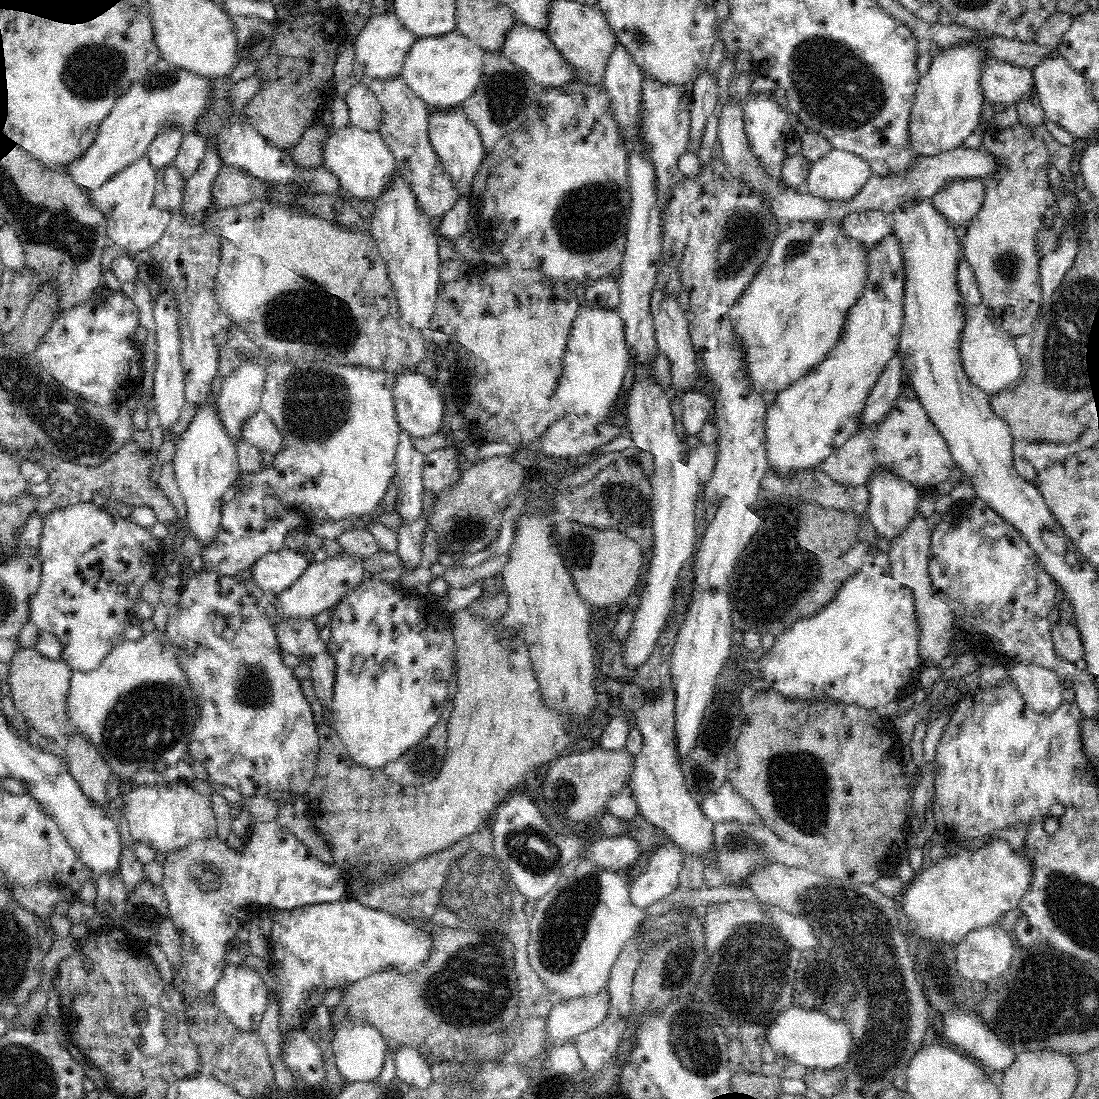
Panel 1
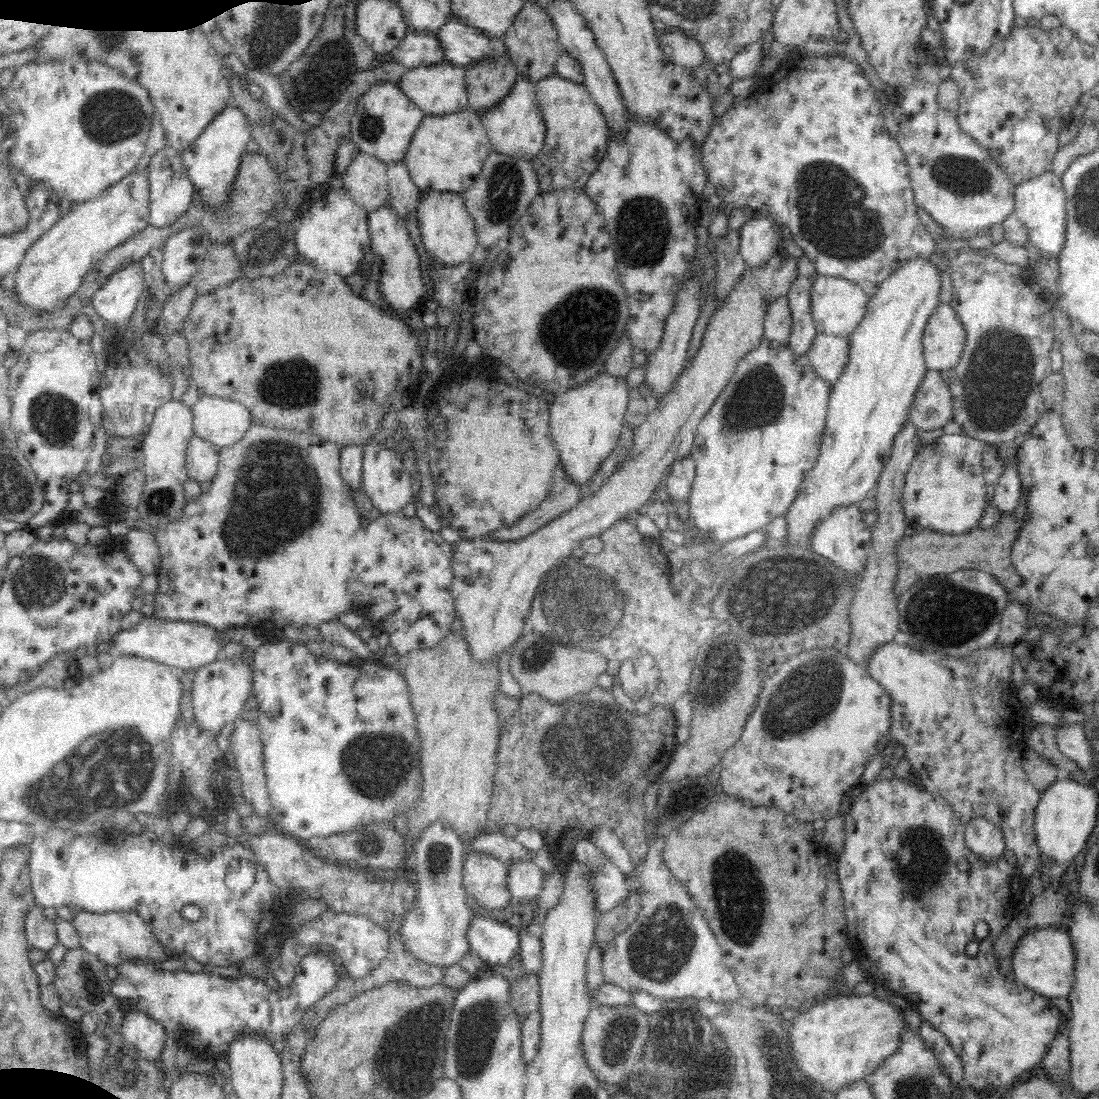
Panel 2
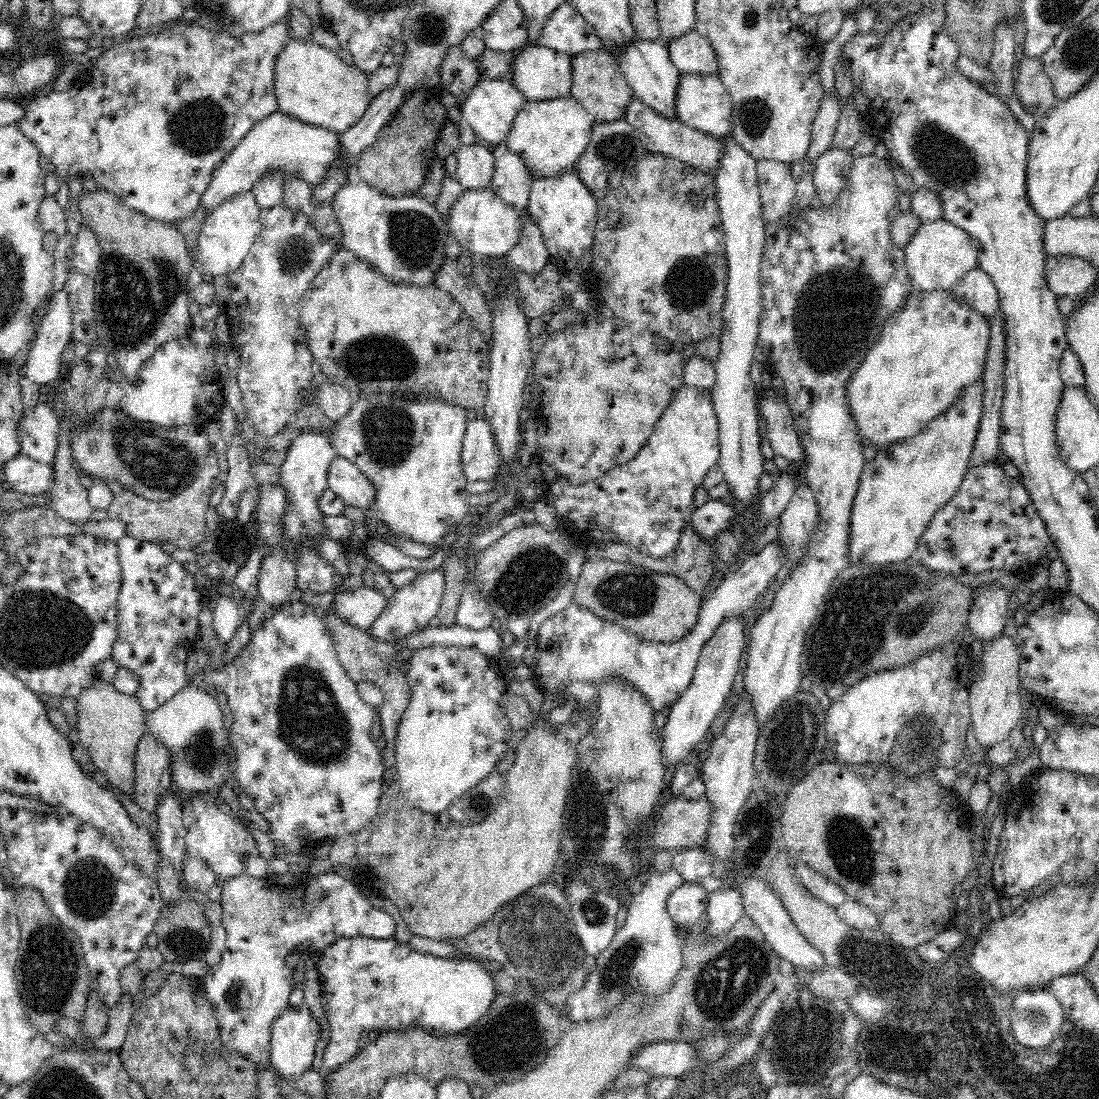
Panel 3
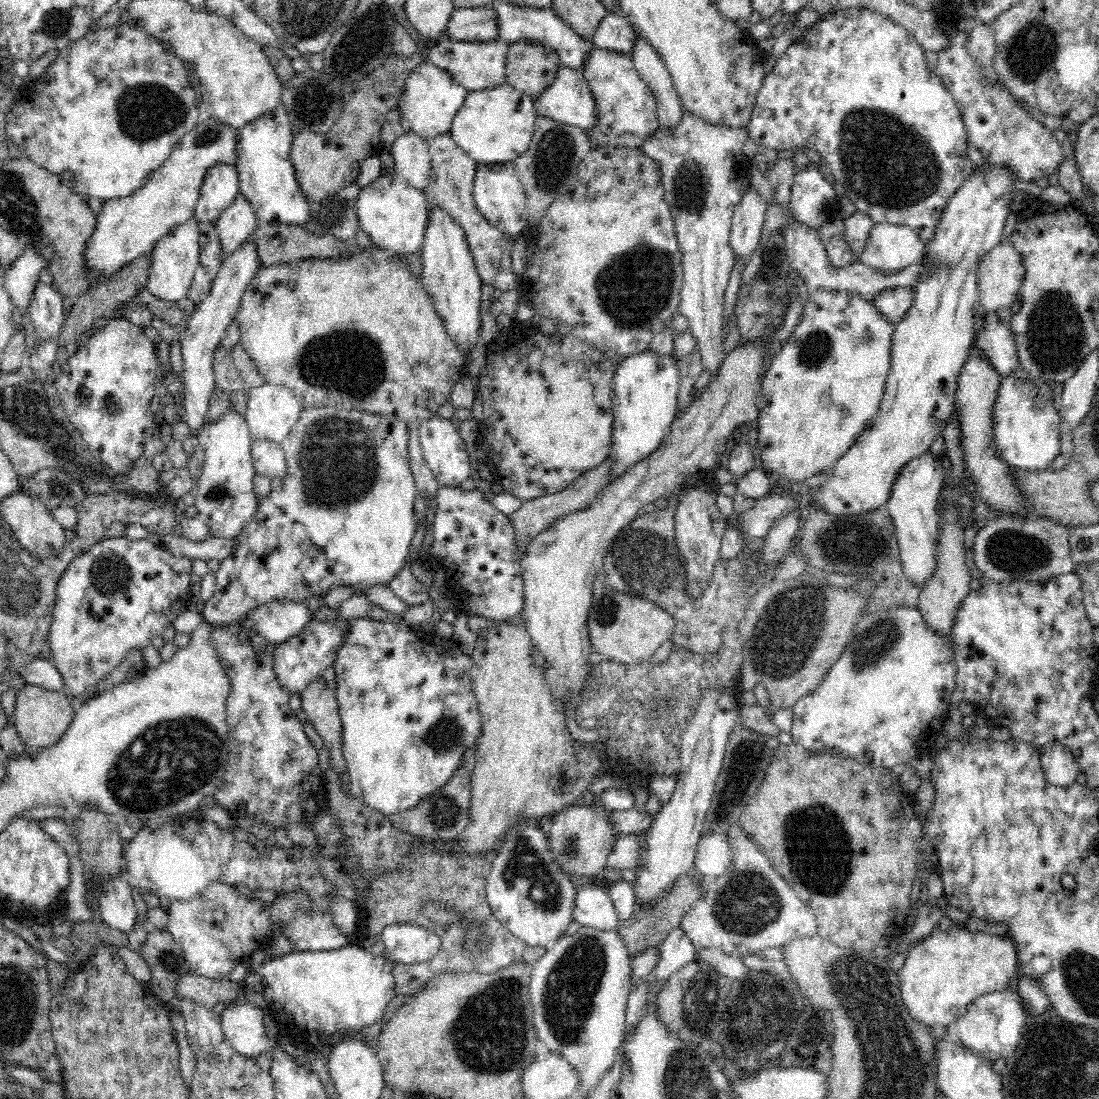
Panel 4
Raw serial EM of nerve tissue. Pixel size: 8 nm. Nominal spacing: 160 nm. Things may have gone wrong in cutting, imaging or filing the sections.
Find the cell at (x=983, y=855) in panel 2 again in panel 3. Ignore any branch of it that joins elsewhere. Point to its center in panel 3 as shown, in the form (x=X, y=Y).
(x=1090, y=750)

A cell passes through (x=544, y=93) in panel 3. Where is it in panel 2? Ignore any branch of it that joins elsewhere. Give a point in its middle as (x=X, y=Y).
(x=441, y=88)

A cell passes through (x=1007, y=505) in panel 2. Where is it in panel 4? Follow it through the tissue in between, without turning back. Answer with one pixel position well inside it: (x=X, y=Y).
(x=1077, y=400)

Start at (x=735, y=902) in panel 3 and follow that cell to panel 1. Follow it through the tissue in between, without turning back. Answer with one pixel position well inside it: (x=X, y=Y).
(x=661, y=879)

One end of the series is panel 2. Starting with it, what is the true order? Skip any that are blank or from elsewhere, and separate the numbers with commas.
2, 4, 1, 3

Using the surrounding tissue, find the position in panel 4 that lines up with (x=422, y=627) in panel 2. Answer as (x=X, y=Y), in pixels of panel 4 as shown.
(x=492, y=600)

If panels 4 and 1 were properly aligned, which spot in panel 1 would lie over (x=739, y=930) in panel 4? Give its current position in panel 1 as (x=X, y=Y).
(x=732, y=876)

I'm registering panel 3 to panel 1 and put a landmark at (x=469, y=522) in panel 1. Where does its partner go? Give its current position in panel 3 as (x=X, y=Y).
(x=537, y=574)

